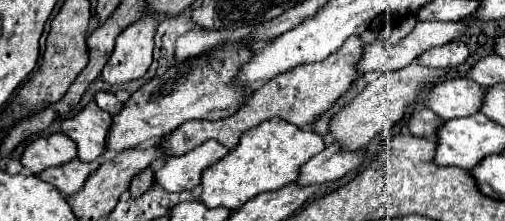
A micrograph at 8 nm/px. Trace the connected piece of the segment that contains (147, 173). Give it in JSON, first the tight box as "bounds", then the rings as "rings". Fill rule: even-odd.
{"bounds":[129,168,153,196],"rings":[[[145,168],[139,174],[133,176],[131,184],[129,184],[129,194],[131,196],[141,196],[143,192],[147,192],[153,186],[153,170]]]}

